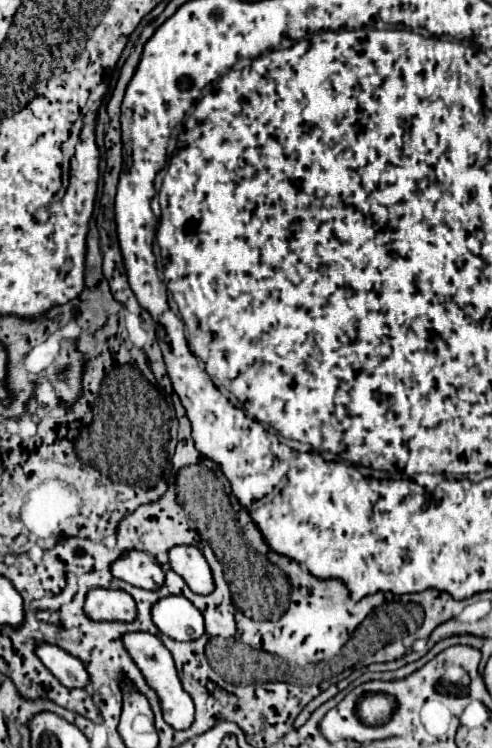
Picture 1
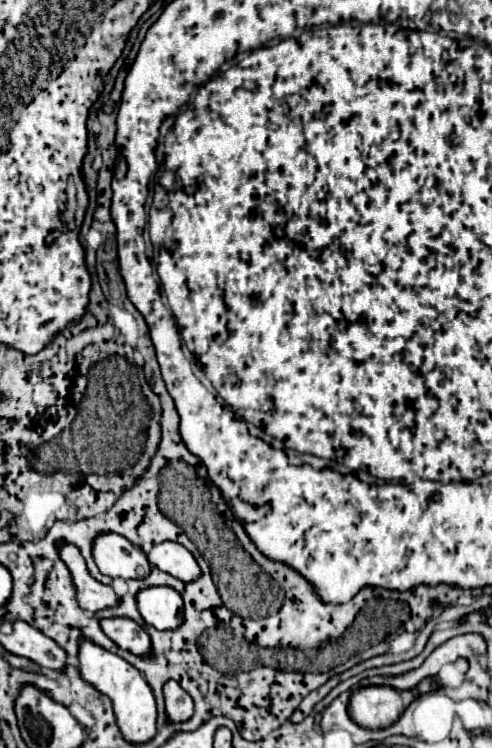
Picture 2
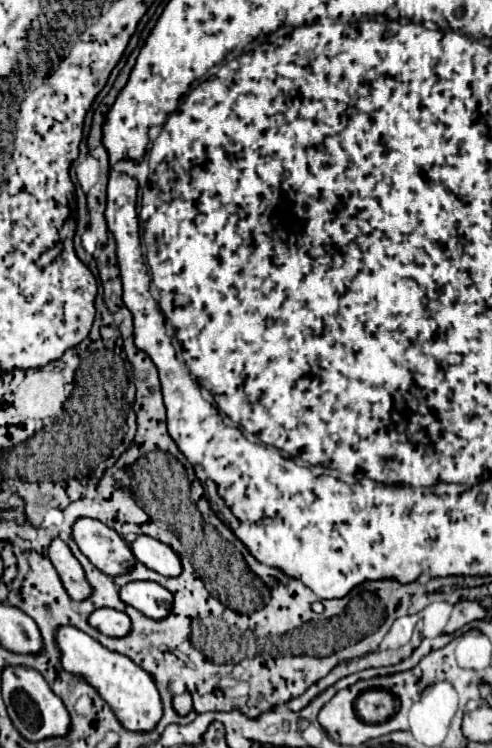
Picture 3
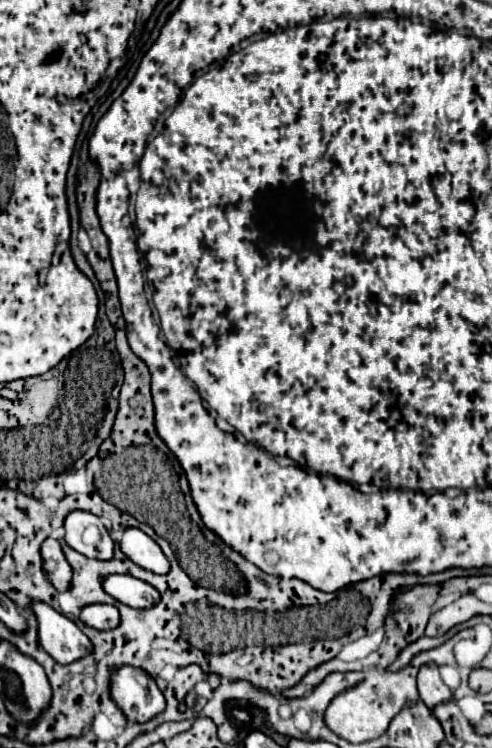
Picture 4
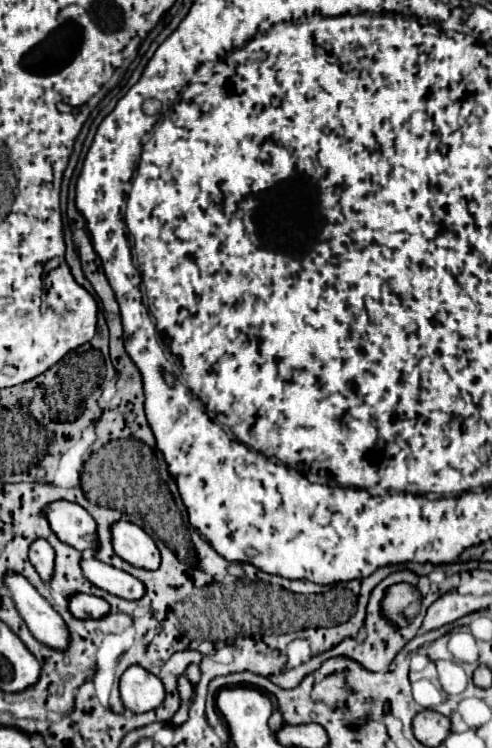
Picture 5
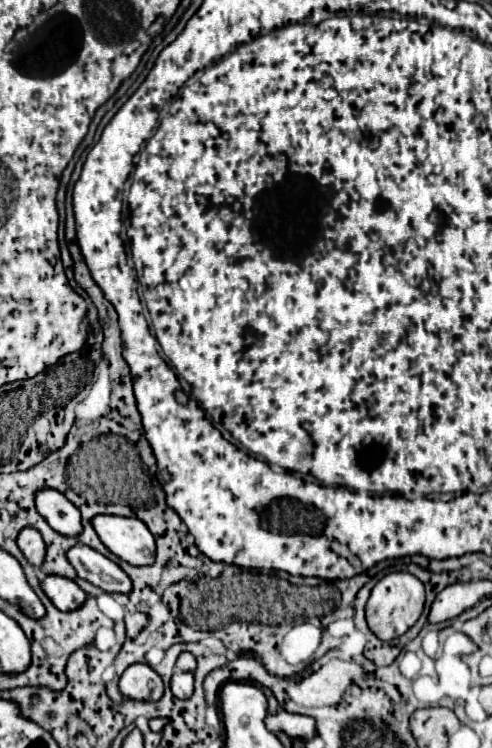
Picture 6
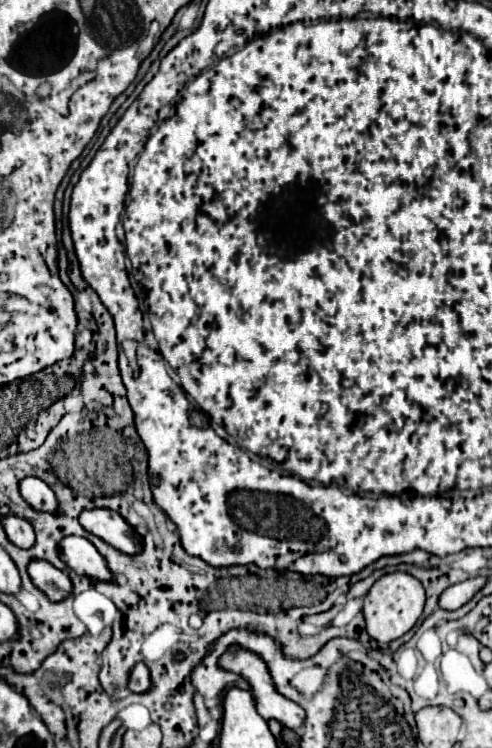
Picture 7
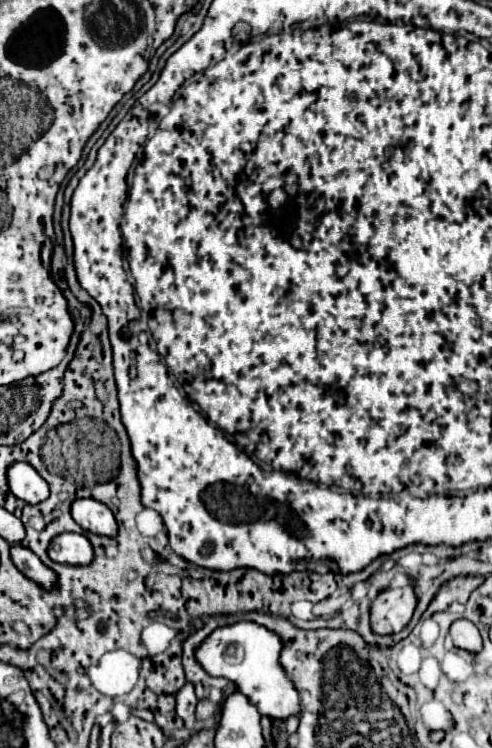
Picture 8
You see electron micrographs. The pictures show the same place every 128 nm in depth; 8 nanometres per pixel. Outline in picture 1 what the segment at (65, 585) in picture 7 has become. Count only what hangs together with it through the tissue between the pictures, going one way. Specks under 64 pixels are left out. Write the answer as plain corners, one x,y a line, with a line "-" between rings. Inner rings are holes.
134,632
134,634
124,636
124,644
126,644
128,654
132,656
136,666
144,674
148,686
152,686
152,690
158,694
164,720
174,730
186,730
188,726
192,726
192,722
194,722
194,702
192,702
190,694
182,688
182,682
180,682
180,678
176,674
176,666
172,662
172,654
160,642
160,638
156,638
154,634
148,634
148,632

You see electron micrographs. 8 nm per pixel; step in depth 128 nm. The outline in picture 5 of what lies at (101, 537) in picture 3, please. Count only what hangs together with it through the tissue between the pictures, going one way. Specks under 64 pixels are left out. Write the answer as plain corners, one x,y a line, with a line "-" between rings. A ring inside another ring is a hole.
58,500
48,506
48,522
54,534
76,550
96,550
98,534
94,518
74,502

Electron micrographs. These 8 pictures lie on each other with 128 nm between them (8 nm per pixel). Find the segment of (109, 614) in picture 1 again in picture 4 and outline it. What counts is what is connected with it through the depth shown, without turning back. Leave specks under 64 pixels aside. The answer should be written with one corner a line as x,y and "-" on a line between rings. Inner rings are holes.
48,538
42,544
42,560
44,560
44,570
48,574
48,580
54,584
54,588
58,592
68,592
68,586
72,582
72,568
64,558
58,540

